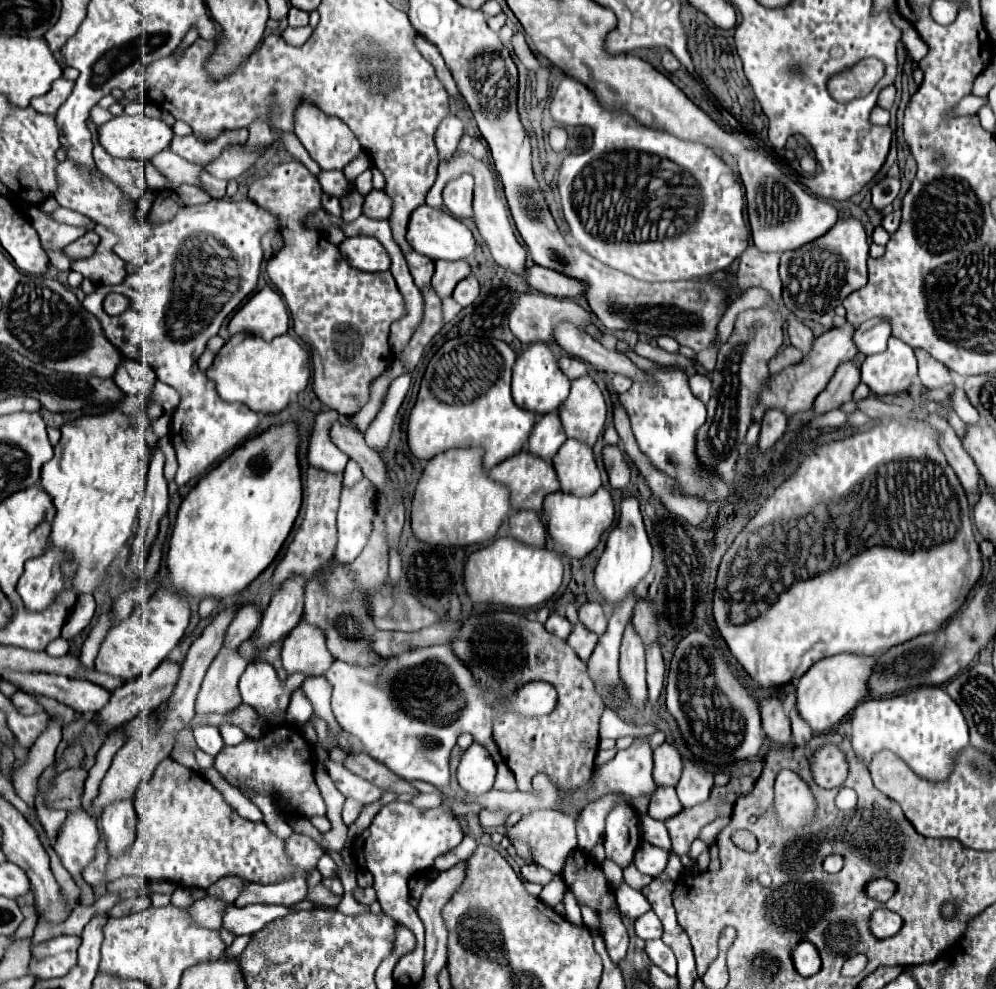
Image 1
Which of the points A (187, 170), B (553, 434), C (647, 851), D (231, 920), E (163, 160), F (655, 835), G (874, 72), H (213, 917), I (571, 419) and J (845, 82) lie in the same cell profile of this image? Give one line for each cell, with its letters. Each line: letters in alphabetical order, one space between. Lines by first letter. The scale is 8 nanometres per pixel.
A E
B
C
D
F
G J
H
I

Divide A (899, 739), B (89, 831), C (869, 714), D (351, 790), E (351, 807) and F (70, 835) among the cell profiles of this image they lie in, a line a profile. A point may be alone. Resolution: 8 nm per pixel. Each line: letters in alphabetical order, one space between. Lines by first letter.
A C
B F
D
E

